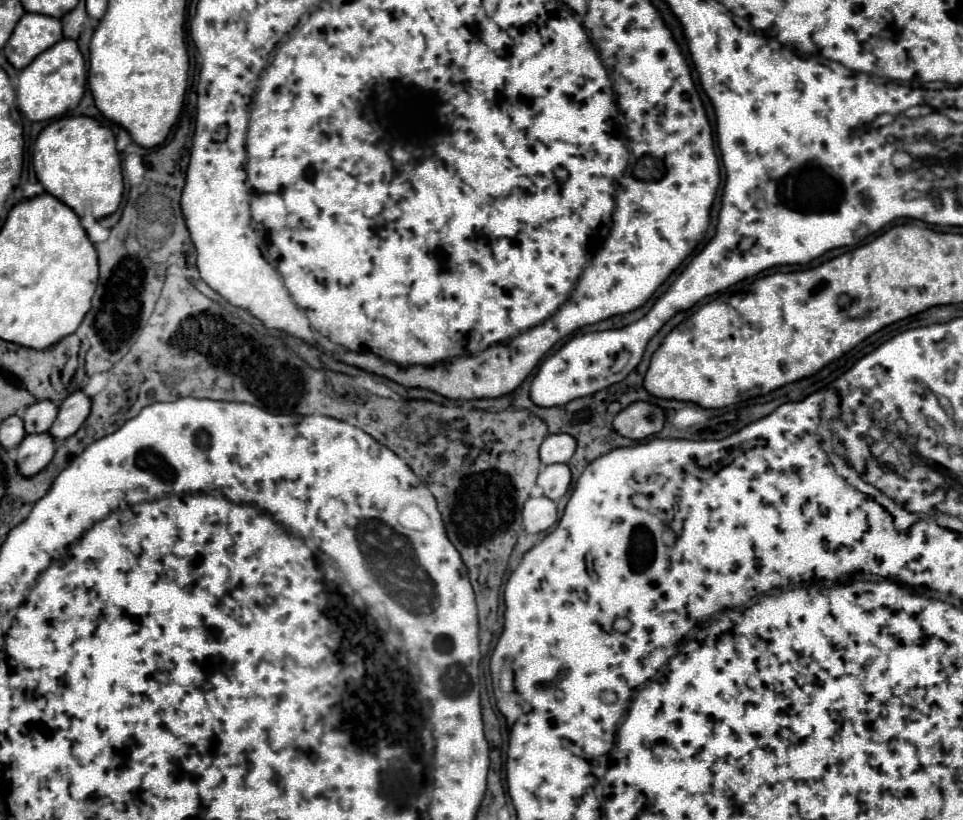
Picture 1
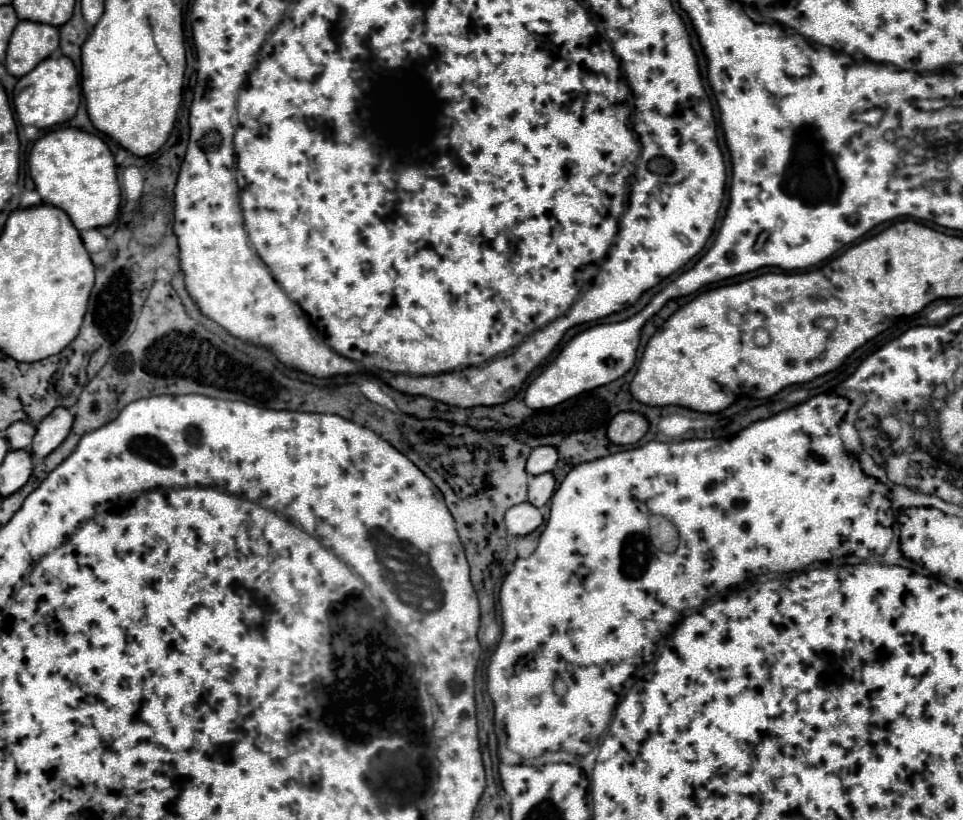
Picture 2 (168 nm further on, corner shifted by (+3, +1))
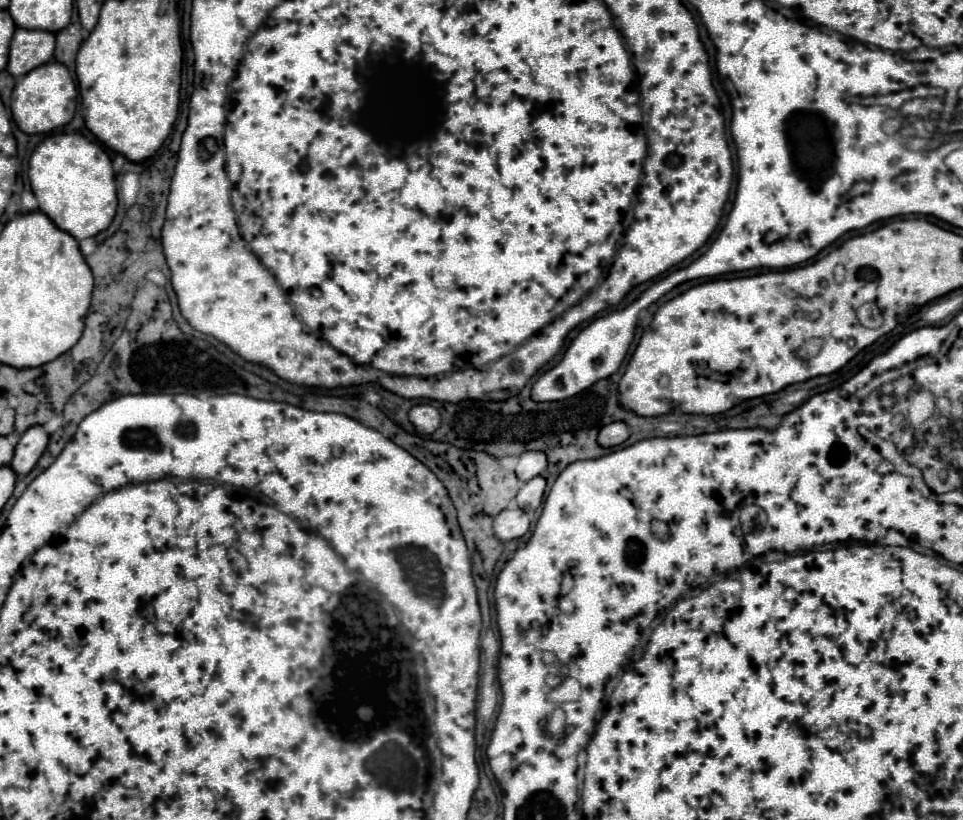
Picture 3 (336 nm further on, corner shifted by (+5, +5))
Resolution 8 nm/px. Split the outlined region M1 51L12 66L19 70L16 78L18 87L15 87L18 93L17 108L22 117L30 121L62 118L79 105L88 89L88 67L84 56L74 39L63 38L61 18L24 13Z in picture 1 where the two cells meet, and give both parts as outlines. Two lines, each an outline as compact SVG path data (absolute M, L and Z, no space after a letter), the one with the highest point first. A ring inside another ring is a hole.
M26 12L1 51L16 70L22 70L60 39L63 39L61 18Z
M60 39L53 47L42 51L29 65L19 70L16 78L17 108L22 117L33 122L43 122L62 118L72 112L88 89L87 72L84 56L74 39Z

